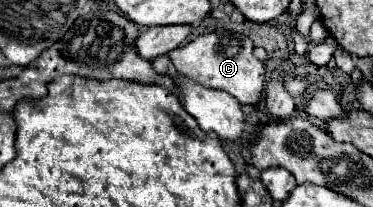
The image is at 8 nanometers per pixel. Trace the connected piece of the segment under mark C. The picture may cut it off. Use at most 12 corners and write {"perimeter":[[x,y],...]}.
{"perimeter":[[202,34],[168,52],[180,74],[256,104],[266,70],[248,36]]}

